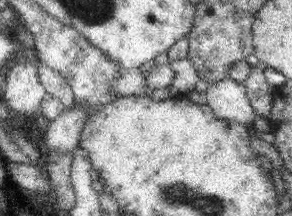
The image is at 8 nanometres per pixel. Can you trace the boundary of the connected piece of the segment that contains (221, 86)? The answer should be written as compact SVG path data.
M230 77L210 84L204 95L213 113L222 120L236 123L244 129L257 118L244 84Z

